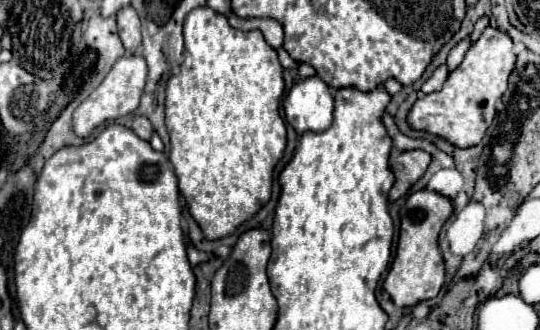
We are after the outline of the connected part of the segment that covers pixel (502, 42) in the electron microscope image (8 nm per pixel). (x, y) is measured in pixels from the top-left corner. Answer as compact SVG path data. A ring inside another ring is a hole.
M488 26L482 36L470 46L462 64L450 72L442 90L422 94L408 114L408 122L414 130L424 130L446 138L458 148L476 146L488 126L494 120L496 104L508 86L508 76L514 68L516 54L510 36L498 28Z

